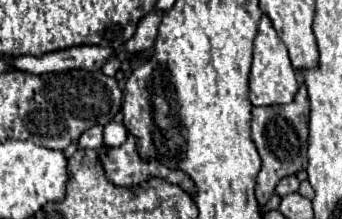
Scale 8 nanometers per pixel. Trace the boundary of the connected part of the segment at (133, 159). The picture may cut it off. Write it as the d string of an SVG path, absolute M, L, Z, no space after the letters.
M128 136L128 140L118 148L108 148L108 156L102 160L106 176L116 186L136 188L142 180L148 176L160 176L186 192L194 192L194 186L190 178L180 174L180 170L168 170L166 166L160 166L158 162L144 162L136 152L136 140Z

